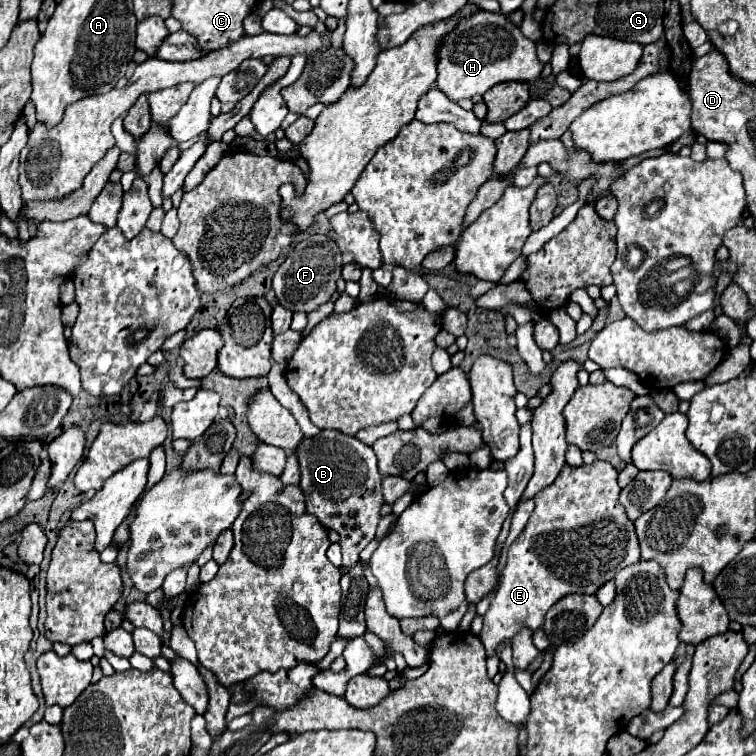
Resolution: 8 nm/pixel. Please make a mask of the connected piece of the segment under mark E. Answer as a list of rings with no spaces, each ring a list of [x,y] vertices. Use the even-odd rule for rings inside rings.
[[[596,460],[594,464],[584,464],[578,468],[564,464],[558,478],[534,496],[536,508],[530,514],[522,534],[510,546],[508,564],[502,572],[498,592],[490,604],[490,610],[484,614],[484,628],[480,632],[480,640],[488,656],[494,656],[496,646],[502,640],[512,638],[516,630],[520,630],[518,626],[528,626],[532,630],[538,630],[550,606],[560,598],[564,598],[566,594],[574,592],[596,594],[596,590],[608,580],[612,580],[618,570],[640,560],[634,522],[626,516],[624,506],[618,500],[620,486],[616,478],[618,478],[616,470],[612,468],[612,464],[604,460]]]

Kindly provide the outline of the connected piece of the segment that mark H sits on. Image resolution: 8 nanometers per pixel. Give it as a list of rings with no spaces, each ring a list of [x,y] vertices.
[[[480,10],[466,18],[448,38],[444,38],[438,62],[436,86],[454,102],[484,94],[500,82],[532,82],[540,78],[542,62],[536,58],[536,44],[528,40],[508,16]]]

